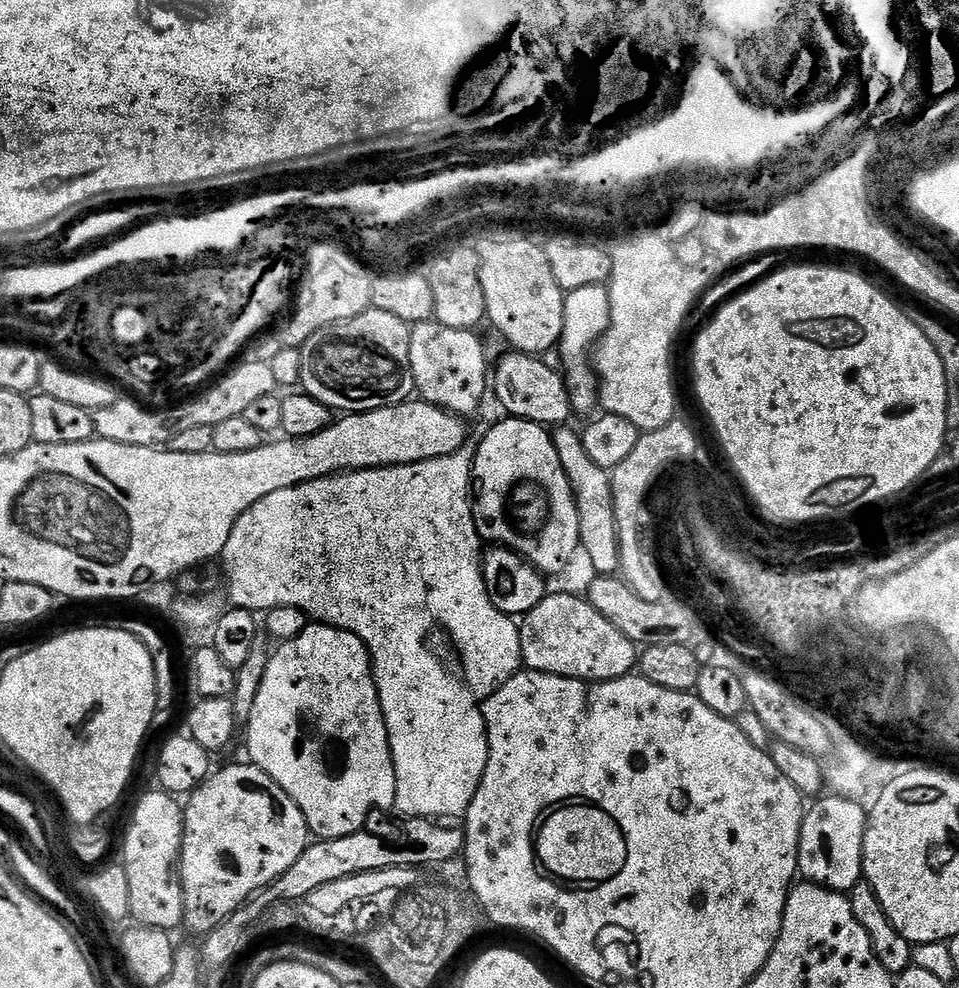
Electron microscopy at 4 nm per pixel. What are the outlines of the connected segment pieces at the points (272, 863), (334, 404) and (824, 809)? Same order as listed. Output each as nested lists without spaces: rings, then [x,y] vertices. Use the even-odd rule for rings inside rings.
[[[251,762],[228,764],[225,768],[217,767],[195,788],[183,805],[184,837],[180,851],[180,885],[184,895],[184,924],[192,932],[207,934],[230,915],[238,910],[247,900],[252,899],[261,888],[286,874],[298,858],[307,850],[310,843],[308,823],[298,810],[298,806],[266,774]]]
[[[369,308],[349,320],[326,326],[301,344],[302,374],[299,387],[340,414],[369,412],[403,404],[416,391],[410,370],[412,328],[386,310]]]
[[[824,794],[804,813],[802,830],[800,831],[800,866],[799,875],[805,881],[820,884],[832,892],[849,893],[864,874],[864,835],[868,829],[868,812],[859,804],[859,799]]]

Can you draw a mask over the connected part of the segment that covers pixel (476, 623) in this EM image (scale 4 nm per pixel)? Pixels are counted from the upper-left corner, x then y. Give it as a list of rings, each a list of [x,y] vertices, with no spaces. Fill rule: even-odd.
[[[455,452],[449,456],[443,456],[442,458],[423,460],[422,462],[414,462],[413,464],[399,464],[398,466],[390,466],[389,468],[367,468],[366,470],[358,470],[357,472],[341,472],[334,476],[311,480],[310,482],[299,484],[293,488],[287,488],[286,490],[274,490],[274,494],[266,494],[266,498],[262,498],[262,502],[254,502],[254,506],[250,506],[250,510],[246,510],[246,514],[242,514],[242,518],[238,518],[238,522],[234,522],[234,530],[230,530],[230,538],[226,538],[226,546],[222,553],[222,561],[224,560],[222,584],[228,587],[229,601],[227,603],[231,605],[231,607],[244,608],[247,612],[253,614],[263,614],[278,606],[294,606],[298,610],[302,610],[309,621],[317,624],[328,624],[332,628],[346,630],[350,634],[362,638],[362,642],[366,646],[366,650],[372,659],[372,677],[374,678],[376,689],[378,690],[378,698],[382,706],[382,714],[386,722],[388,741],[390,742],[390,750],[392,751],[394,782],[396,783],[396,803],[394,808],[395,811],[404,812],[400,814],[403,814],[405,817],[423,816],[425,818],[444,818],[440,816],[456,816],[456,818],[460,818],[468,811],[470,802],[474,798],[474,794],[482,782],[482,774],[486,770],[486,762],[488,761],[488,727],[484,721],[483,706],[490,698],[490,694],[497,692],[508,679],[516,675],[522,668],[522,661],[520,659],[520,629],[517,621],[502,610],[498,610],[498,606],[494,606],[494,602],[486,590],[484,566],[482,563],[482,541],[480,532],[476,528],[476,518],[472,514],[472,502],[474,499],[472,456],[468,454],[466,454],[466,456],[464,455],[465,454],[461,454],[460,452]]]

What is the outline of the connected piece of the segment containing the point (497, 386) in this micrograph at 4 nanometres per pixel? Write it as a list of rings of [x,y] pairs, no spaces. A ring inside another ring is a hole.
[[[515,350],[507,353],[509,356],[504,356],[496,364],[496,377],[491,377],[490,388],[496,391],[496,400],[505,408],[509,417],[517,420],[529,420],[535,424],[542,424],[545,426],[564,426],[569,423],[570,418],[573,419],[574,413],[570,406],[570,398],[566,394],[564,386],[564,377],[555,367],[551,368],[547,364],[547,359],[540,356],[528,356],[524,352]]]

